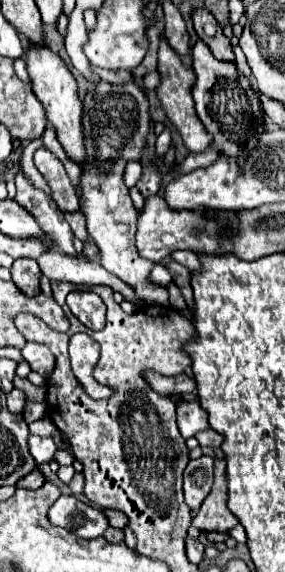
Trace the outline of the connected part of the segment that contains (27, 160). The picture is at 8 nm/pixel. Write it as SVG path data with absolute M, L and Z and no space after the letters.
M41 138L25 144L23 154L21 154L21 170L31 178L31 182L33 182L37 188L41 188L41 190L45 190L47 194L51 194L51 192L49 192L49 186L45 184L45 180L41 180L41 174L37 172L35 164L33 164L33 152L35 152L37 148L41 148L41 146L43 146L43 140L41 140Z

